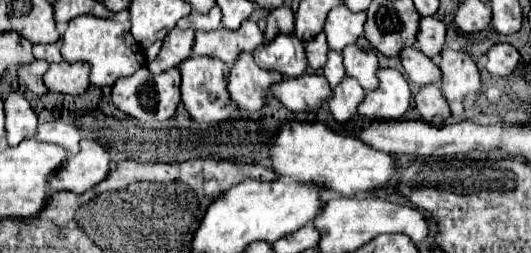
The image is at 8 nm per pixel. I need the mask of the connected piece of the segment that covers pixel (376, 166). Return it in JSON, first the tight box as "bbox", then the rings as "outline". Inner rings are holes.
{"bbox":[270,121,394,197],"outline":[[[318,121],[282,123],[276,143],[270,145],[270,161],[272,169],[286,181],[324,185],[324,189],[334,189],[346,197],[382,187],[394,173],[394,161],[388,153],[380,153],[356,137],[338,135],[334,129]]]}

